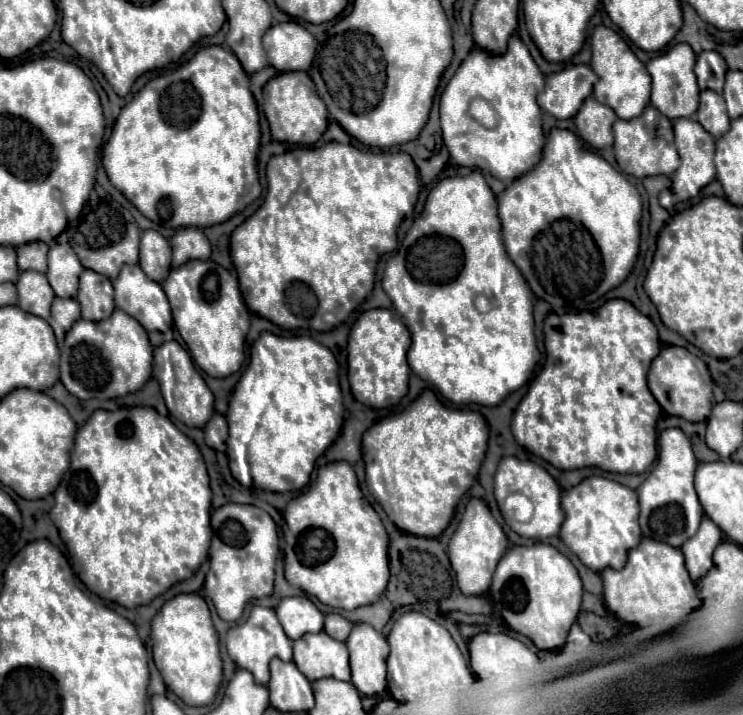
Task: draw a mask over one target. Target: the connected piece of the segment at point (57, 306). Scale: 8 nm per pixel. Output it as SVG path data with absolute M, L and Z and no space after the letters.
M55 298L51 306L51 316L65 328L69 330L73 322L81 318L79 314L79 302L75 298Z

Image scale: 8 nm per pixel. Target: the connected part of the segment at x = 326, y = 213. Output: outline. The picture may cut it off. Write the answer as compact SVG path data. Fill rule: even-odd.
M329 142L321 148L295 148L281 156L273 156L267 164L267 182L269 182L269 188L267 188L267 196L261 208L251 218L247 218L241 226L237 226L231 234L231 260L239 276L239 286L241 286L245 304L251 312L271 320L283 330L297 330L297 328L309 328L309 330L319 330L319 332L333 330L339 324L343 324L347 316L371 294L373 284L375 284L375 268L377 268L379 256L397 246L397 228L403 222L403 218L409 216L415 208L421 185L413 158L403 152L397 152L397 154L387 152L385 156L385 154L363 152L351 144Z

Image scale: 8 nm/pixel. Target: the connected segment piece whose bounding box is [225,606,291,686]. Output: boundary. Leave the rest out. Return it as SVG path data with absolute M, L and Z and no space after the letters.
M253 606L249 618L243 624L239 624L227 632L225 644L227 644L227 654L233 658L233 662L243 670L249 670L253 674L255 682L261 686L265 686L269 682L271 658L281 658L283 662L291 662L291 640L281 630L281 624L277 622L277 614L273 608Z

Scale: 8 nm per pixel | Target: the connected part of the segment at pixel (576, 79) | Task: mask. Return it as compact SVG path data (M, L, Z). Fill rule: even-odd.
M573 64L547 76L543 92L537 94L537 104L559 120L573 118L581 104L591 96L595 82L597 74L593 74L591 66Z

